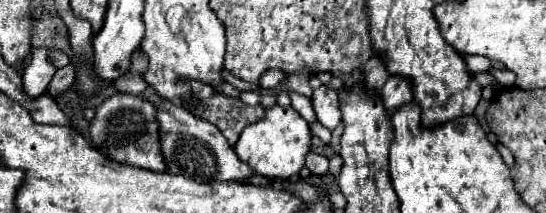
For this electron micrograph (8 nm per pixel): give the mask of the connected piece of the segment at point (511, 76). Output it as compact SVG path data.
M491 67L489 73L493 75L502 86L511 87L515 83L515 74L506 68L497 69Z

